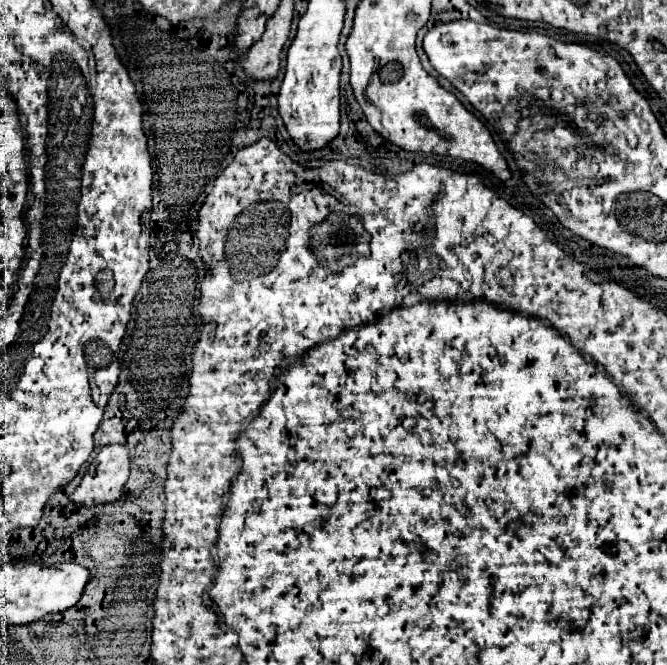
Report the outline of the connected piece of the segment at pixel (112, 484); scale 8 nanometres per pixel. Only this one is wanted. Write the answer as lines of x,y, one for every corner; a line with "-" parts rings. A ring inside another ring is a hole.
122,444
104,446
96,460
98,466
94,476
86,472
80,486
72,494
72,500
84,508
116,502
130,476
130,458

